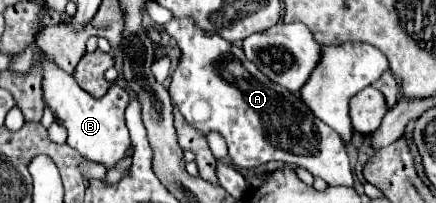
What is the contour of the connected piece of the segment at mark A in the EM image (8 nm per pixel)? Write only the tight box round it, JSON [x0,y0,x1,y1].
[165,18,353,186]

